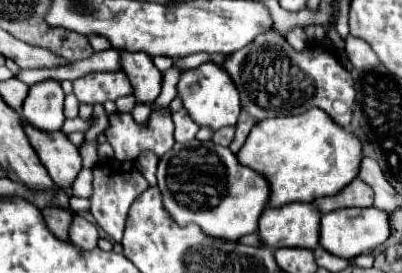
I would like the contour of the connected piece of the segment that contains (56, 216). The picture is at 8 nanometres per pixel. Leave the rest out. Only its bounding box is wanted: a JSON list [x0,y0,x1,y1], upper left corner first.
[43,208,73,242]

